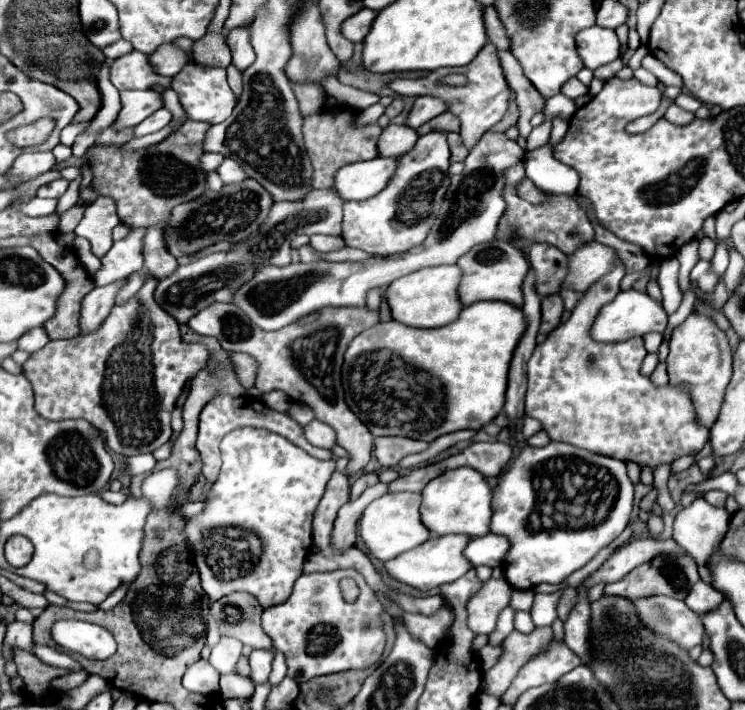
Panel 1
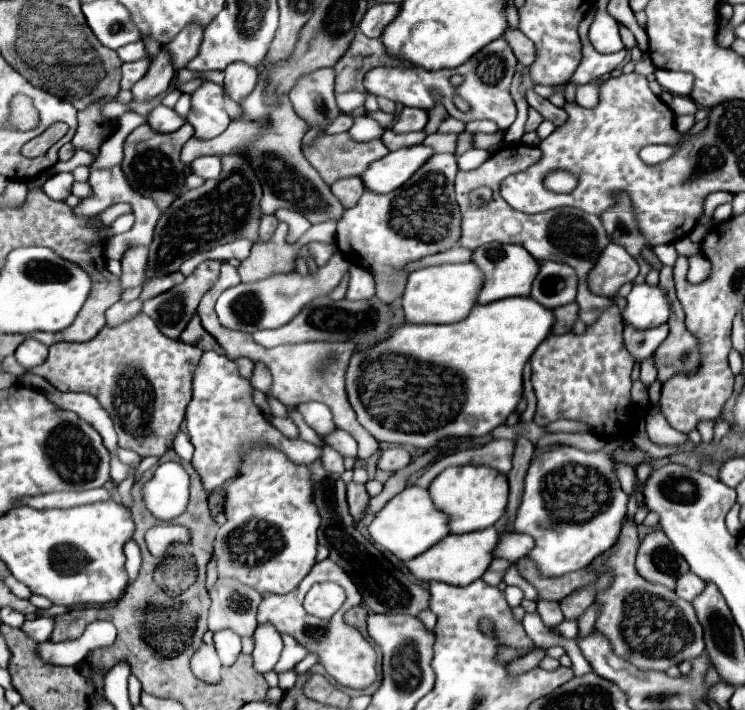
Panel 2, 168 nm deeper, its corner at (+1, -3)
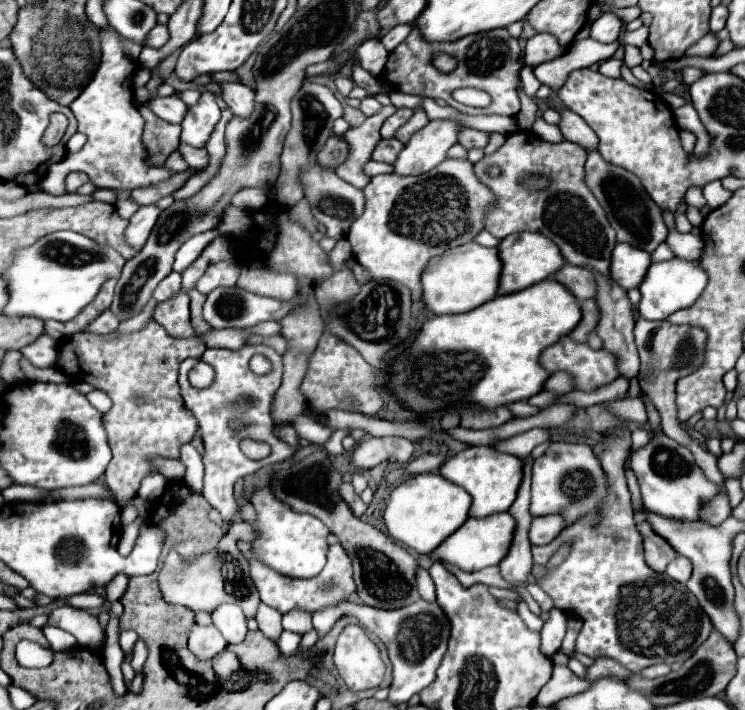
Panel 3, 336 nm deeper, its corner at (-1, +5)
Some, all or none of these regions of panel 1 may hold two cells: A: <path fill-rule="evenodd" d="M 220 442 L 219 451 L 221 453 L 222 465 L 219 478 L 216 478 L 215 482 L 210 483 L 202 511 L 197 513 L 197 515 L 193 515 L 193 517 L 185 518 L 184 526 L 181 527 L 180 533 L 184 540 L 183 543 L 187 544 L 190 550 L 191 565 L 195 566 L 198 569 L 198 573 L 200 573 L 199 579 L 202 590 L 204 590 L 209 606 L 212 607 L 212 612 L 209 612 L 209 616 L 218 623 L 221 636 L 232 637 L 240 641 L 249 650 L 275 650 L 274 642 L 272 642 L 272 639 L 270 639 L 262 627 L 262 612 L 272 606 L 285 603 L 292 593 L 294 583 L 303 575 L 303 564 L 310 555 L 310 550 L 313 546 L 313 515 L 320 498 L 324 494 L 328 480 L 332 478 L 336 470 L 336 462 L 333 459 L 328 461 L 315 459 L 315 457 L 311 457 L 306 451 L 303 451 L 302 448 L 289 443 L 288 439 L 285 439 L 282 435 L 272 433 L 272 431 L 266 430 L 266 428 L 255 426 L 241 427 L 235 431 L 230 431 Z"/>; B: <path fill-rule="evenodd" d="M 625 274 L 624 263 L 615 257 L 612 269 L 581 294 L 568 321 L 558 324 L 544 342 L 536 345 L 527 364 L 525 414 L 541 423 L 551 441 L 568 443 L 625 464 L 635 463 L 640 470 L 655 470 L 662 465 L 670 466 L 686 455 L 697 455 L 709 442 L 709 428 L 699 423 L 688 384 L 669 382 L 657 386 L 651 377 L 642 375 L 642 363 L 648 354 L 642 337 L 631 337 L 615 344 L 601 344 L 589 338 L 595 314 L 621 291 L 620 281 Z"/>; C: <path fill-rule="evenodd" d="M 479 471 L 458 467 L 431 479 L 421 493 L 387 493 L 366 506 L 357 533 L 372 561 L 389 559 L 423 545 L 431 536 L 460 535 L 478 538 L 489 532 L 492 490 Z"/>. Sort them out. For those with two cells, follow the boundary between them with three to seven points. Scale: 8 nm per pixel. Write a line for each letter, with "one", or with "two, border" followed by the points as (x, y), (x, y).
A: two, border (209, 603), (230, 592), (245, 591), (251, 594), (264, 610)
B: one
C: two, border (421, 493), (418, 510), (419, 517), (423, 526), (431, 535)

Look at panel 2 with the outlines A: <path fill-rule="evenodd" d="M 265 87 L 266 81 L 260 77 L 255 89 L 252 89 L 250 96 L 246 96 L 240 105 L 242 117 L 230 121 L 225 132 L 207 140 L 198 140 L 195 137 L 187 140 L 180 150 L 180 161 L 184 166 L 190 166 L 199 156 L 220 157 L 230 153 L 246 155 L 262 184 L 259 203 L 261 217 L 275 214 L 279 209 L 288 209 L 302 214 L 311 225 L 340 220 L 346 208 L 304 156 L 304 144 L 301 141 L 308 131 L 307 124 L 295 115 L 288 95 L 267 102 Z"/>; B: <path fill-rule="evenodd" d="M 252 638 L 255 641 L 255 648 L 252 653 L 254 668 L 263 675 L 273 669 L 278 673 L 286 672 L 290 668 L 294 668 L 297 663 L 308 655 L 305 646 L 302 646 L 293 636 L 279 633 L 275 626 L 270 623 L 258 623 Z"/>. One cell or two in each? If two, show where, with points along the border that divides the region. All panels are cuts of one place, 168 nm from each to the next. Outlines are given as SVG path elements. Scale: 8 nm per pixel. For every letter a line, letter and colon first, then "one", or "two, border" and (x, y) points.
A: one
B: two, border (282, 634), (283, 646), (274, 668)

